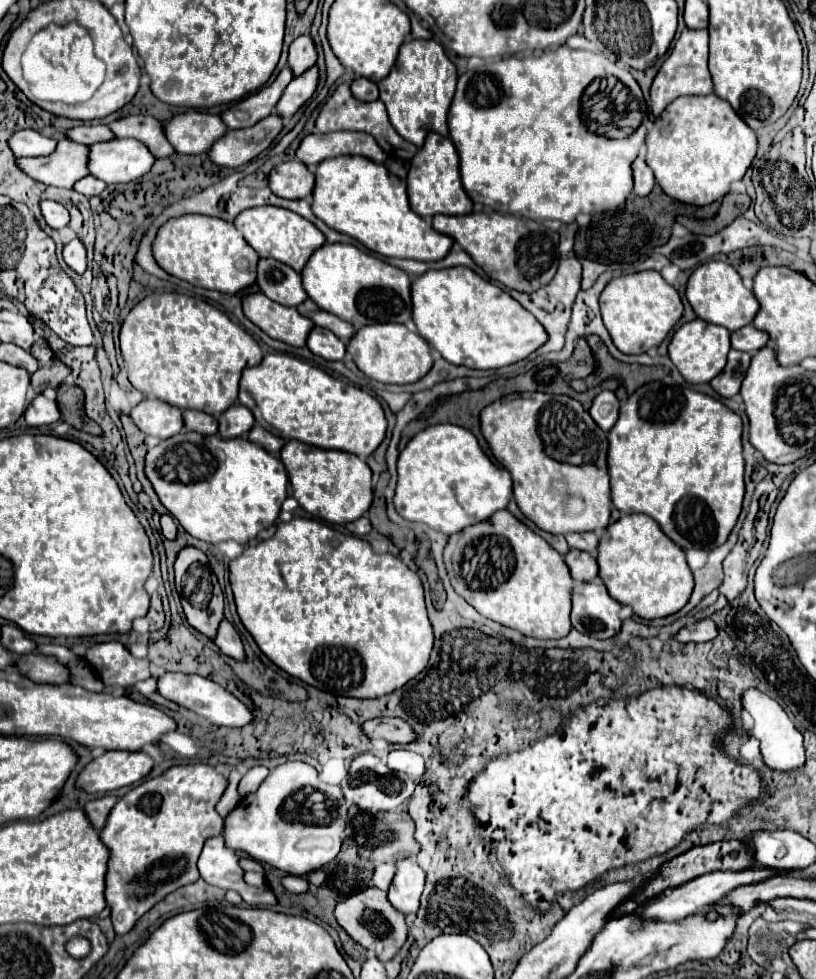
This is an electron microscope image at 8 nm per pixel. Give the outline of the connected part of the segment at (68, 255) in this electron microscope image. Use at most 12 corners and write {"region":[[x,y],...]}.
{"region":[[78,238],[64,246],[62,258],[74,272],[86,270],[86,248]]}

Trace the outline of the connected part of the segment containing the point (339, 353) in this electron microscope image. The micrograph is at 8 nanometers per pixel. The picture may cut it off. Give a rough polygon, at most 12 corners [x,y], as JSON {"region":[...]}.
{"region":[[310,330],[306,346],[324,360],[342,360],[344,342],[330,330]]}

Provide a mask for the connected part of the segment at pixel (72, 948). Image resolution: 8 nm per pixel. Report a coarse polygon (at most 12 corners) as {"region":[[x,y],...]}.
{"region":[[72,938],[68,952],[84,958],[90,952],[90,942],[84,938]]}

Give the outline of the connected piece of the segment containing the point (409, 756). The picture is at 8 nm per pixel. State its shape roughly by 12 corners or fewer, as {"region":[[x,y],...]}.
{"region":[[394,750],[386,764],[396,772],[422,776],[424,758],[410,750]]}

